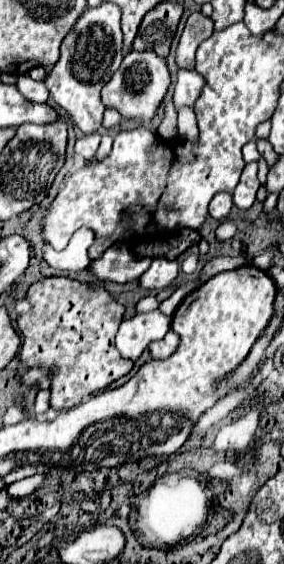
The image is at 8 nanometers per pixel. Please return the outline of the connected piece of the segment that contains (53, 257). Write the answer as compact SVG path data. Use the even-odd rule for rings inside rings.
M78 229L64 251L56 251L50 245L44 247L44 259L50 267L60 271L82 271L90 265L88 249L92 247L94 233L90 229Z

